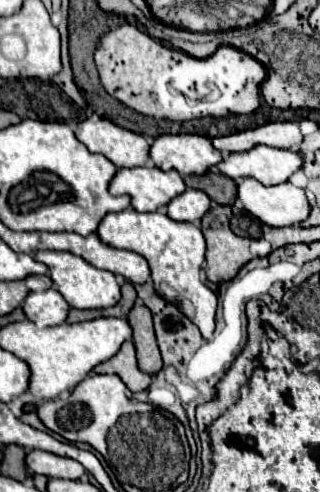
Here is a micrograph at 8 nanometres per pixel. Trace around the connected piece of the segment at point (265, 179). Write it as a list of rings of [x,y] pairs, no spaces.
[[[256,145],[246,153],[232,153],[228,159],[224,159],[218,165],[218,169],[234,181],[244,177],[254,177],[262,185],[272,187],[272,185],[286,183],[290,175],[298,171],[302,165],[304,159],[300,153]]]

